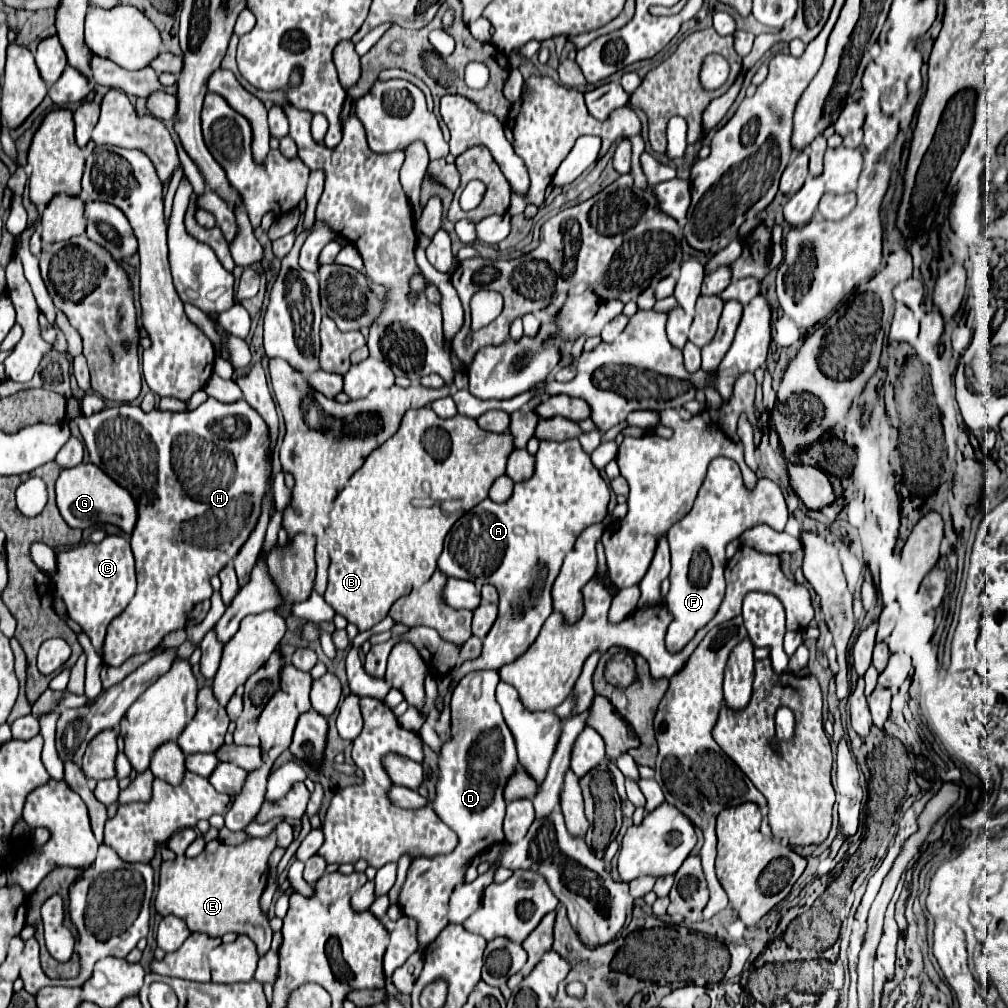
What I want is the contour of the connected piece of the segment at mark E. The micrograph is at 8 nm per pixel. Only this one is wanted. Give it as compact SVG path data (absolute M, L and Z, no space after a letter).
M275 833L269 835L267 839L249 839L235 847L225 845L219 839L211 839L211 841L207 841L201 855L197 855L193 859L187 859L185 855L177 855L173 861L163 861L159 867L159 885L155 891L157 915L161 915L161 917L175 915L175 917L183 919L191 933L223 937L225 933L233 931L233 933L249 935L255 941L259 953L265 955L271 947L271 927L269 927L267 915L261 913L259 897L267 885L267 871L269 871L267 861L269 861L269 855L273 849L275 849Z

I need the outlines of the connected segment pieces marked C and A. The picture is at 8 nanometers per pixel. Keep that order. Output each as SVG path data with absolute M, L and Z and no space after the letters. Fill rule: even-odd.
M105 537L101 543L79 545L57 553L57 575L53 577L57 595L63 597L69 617L89 635L95 651L103 657L107 625L117 617L135 595L135 565L129 541L123 537Z
M577 439L569 441L541 441L539 451L535 455L535 475L527 481L521 481L515 485L515 491L507 503L493 503L491 499L481 501L477 507L467 511L455 527L447 535L445 549L439 557L437 567L447 575L455 579L467 579L475 585L491 583L499 591L499 617L489 631L489 635L483 639L483 653L475 661L467 661L459 673L451 673L453 685L459 681L465 673L475 669L499 669L503 663L511 663L519 655L523 655L529 645L539 635L545 619L551 615L551 585L561 569L561 563L565 555L573 549L577 537L583 533L583 529L601 523L607 515L607 503L609 503L609 487L599 475L599 471L593 467L589 455L581 449ZM539 567L547 567L547 577L541 591L533 591L537 581ZM527 599L533 599L531 605L527 605L525 611L519 609Z

